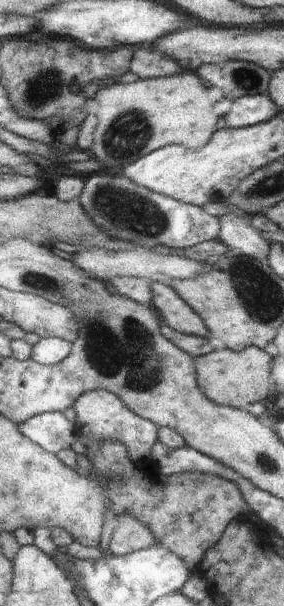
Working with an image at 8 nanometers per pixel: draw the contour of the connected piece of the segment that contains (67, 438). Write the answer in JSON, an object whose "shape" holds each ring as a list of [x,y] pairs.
{"shape":[[[64,411],[44,412],[30,416],[17,426],[23,436],[41,445],[51,454],[57,454],[59,450],[71,449],[71,445],[79,440],[76,421],[67,418]]]}

